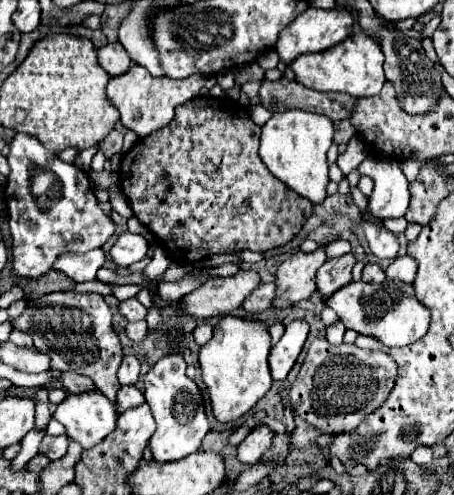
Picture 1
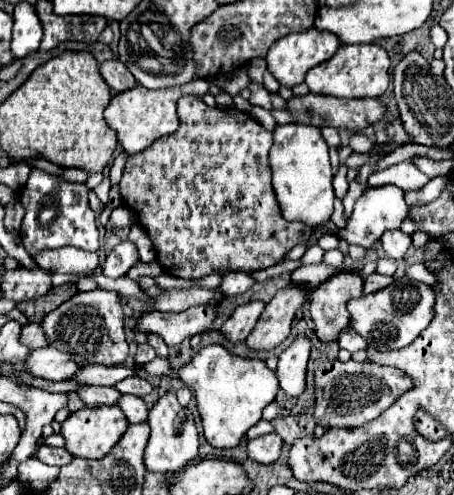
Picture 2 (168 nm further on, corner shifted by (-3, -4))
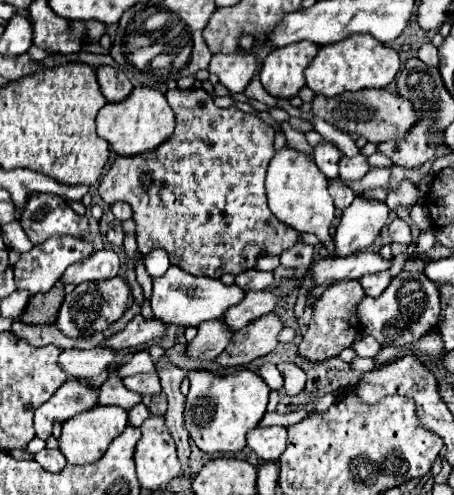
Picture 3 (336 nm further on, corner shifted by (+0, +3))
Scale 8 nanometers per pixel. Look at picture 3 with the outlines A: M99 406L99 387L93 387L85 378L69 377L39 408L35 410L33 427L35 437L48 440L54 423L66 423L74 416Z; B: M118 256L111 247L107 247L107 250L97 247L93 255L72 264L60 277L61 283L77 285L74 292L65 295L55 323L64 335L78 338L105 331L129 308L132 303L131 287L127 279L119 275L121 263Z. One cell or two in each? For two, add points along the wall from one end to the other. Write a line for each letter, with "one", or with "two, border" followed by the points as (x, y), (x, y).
A: one
B: two, border (118, 275), (116, 274), (108, 279), (83, 281), (77, 285)

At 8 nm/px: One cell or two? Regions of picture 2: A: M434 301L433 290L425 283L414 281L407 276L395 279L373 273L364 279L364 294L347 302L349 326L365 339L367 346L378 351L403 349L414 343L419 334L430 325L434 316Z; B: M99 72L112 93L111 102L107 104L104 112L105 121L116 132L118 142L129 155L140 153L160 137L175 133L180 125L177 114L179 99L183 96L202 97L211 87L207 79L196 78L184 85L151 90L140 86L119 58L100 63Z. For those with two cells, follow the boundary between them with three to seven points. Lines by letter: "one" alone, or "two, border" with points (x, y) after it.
A: two, border (394, 278), (379, 290), (364, 294)
B: two, border (136, 82), (129, 89), (112, 94)

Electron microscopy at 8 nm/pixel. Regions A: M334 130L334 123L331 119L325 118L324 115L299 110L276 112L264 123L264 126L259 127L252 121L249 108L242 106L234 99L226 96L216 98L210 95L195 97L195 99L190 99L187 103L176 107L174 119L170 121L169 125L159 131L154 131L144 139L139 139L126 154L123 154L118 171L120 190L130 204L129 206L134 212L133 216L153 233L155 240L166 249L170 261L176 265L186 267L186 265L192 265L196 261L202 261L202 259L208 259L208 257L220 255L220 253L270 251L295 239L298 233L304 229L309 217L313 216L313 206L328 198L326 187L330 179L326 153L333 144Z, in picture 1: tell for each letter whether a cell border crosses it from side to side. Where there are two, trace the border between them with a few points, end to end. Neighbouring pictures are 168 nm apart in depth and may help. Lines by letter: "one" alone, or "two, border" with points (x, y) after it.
A: two, border (261, 127), (258, 144), (259, 158), (290, 190), (313, 205)

